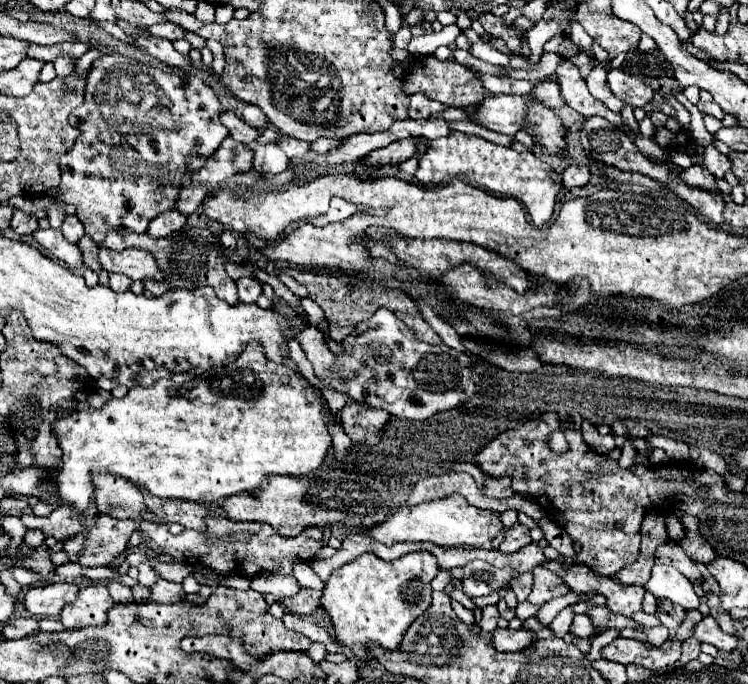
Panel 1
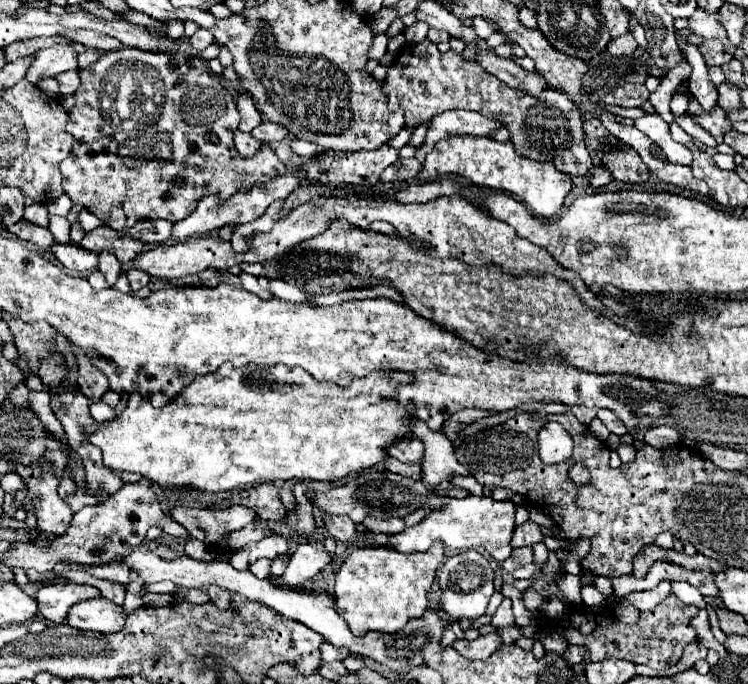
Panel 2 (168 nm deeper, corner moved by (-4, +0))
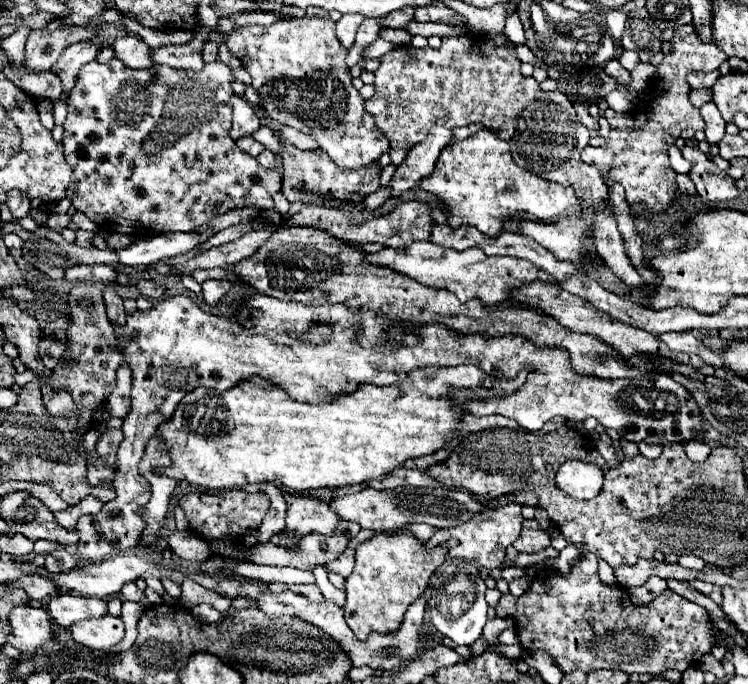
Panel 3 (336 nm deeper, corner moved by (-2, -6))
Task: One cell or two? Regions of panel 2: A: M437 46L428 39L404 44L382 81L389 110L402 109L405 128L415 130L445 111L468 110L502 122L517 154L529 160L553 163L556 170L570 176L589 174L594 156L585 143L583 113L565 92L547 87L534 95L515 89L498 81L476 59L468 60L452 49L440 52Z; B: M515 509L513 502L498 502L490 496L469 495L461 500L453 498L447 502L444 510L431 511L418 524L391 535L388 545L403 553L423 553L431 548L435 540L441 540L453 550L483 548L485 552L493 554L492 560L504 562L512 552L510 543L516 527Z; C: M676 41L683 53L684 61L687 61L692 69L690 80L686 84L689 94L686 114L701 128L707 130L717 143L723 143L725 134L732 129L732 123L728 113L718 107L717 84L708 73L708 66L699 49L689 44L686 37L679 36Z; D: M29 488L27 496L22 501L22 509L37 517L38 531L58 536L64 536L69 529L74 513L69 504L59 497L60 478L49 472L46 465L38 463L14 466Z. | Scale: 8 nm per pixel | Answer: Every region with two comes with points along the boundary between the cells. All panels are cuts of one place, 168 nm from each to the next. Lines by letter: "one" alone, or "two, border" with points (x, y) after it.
A: one
B: one
C: two, border (689, 96), (694, 97), (707, 111), (712, 112), (717, 106)
D: one

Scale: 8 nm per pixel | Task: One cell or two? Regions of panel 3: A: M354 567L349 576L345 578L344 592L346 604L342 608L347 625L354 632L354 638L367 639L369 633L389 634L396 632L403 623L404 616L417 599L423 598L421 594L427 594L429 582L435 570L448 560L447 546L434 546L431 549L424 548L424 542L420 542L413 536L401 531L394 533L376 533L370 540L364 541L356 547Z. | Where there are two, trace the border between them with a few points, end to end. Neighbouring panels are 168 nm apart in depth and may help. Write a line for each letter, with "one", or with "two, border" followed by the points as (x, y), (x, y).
A: one

